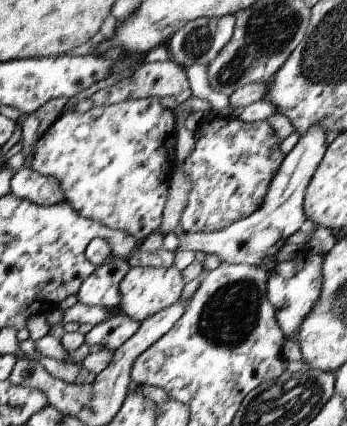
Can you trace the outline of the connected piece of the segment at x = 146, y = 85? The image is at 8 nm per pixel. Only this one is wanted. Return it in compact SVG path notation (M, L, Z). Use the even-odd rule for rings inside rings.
M166 59L165 61L155 61L144 63L138 68L130 78L122 79L112 86L106 86L98 90L91 96L93 104L96 106L110 106L110 104L118 104L128 99L142 99L148 97L174 96L177 103L184 102L192 96L188 78L186 76L185 68L173 61L173 59Z

